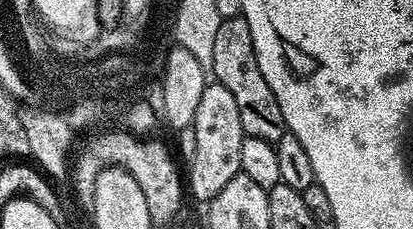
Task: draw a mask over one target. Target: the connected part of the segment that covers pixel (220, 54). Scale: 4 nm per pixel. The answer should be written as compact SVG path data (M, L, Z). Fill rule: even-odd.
M223 18L216 31L216 41L212 48L213 81L224 84L228 92L236 100L236 109L240 111L240 124L247 138L268 140L275 143L288 131L284 112L280 112L280 104L276 104L276 96L272 88L268 88L268 80L260 73L260 64L256 64L256 48L252 48L252 32L242 19Z

